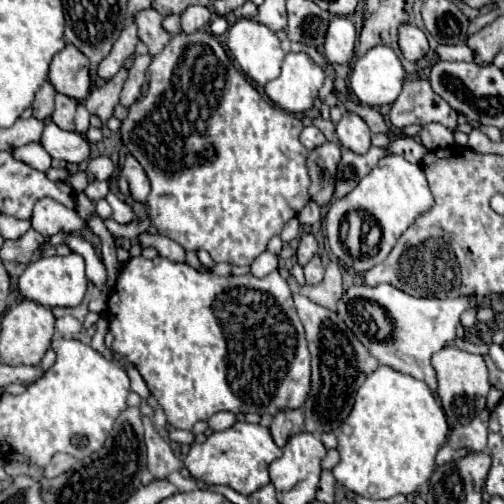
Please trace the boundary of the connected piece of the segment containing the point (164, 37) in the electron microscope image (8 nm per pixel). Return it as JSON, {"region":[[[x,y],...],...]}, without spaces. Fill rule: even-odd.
{"region":[[[148,8],[148,10],[138,12],[134,22],[138,26],[138,38],[148,46],[148,52],[152,56],[160,54],[162,48],[170,40],[170,34],[162,28],[162,14],[158,14],[156,10]]]}

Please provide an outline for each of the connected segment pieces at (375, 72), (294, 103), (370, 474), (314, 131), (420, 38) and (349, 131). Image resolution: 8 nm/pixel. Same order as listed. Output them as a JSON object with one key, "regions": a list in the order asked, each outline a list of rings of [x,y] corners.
{"regions":[[[[388,46],[360,56],[350,72],[350,90],[366,106],[394,104],[404,84],[404,68]]],[[[290,52],[284,58],[282,74],[270,80],[264,90],[278,108],[300,114],[312,110],[322,84],[324,70],[306,52]]],[[[378,366],[356,392],[354,408],[336,434],[340,462],[332,468],[334,478],[358,496],[384,500],[396,494],[408,496],[428,482],[436,452],[446,444],[448,424],[428,384]]],[[[308,126],[308,128],[304,128],[302,134],[300,134],[300,142],[302,142],[308,150],[312,150],[312,148],[318,148],[320,144],[324,144],[324,142],[326,142],[326,136],[324,136],[316,126]]],[[[412,24],[398,26],[398,46],[402,50],[402,56],[410,62],[418,62],[430,50],[426,34]]],[[[346,112],[336,126],[336,134],[338,134],[338,140],[342,142],[342,146],[356,154],[366,154],[368,148],[372,146],[370,128],[358,114]]]]}

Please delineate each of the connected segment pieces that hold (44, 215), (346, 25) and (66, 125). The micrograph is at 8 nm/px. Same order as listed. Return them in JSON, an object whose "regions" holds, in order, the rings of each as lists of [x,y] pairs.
{"regions":[[[[42,198],[34,206],[32,228],[40,232],[44,238],[50,238],[58,232],[80,232],[84,228],[84,220],[76,214],[76,210],[64,208],[60,202],[52,198]]],[[[332,16],[326,36],[326,60],[342,66],[350,66],[356,46],[356,30],[354,24],[344,16]]],[[[64,94],[56,96],[56,110],[52,114],[52,120],[64,128],[64,130],[74,130],[74,116],[76,116],[76,100],[68,98]]]]}

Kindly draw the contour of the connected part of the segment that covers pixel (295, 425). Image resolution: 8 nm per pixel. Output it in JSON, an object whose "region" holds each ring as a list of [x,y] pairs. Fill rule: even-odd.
{"region":[[[284,410],[284,412],[278,412],[272,418],[270,434],[272,434],[276,446],[284,448],[286,440],[294,434],[300,434],[300,432],[304,432],[304,414],[302,414],[302,410]]]}

